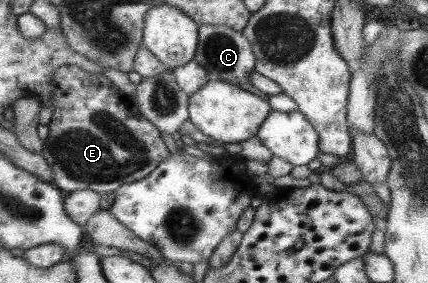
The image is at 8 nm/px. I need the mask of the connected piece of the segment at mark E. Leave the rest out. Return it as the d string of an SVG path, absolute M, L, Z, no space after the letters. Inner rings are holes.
M76 65L60 66L51 76L51 95L54 110L40 155L52 169L51 184L56 188L66 192L90 189L106 196L123 184L144 178L170 153L159 137L159 130L128 101L125 92L116 88L102 73L91 73Z

